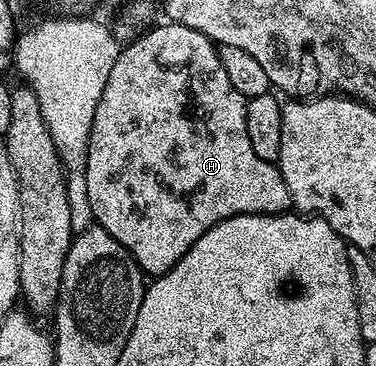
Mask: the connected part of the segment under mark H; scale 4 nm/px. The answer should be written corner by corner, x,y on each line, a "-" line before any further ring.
158,23
145,35
135,42
124,45
118,51
117,61
115,66
111,66
107,86
99,98
99,106
91,122
89,152
85,156
85,185
94,221
129,251
142,272
153,278
171,270
171,266
175,266
175,262
179,262
179,258
183,258
183,254
187,254
190,246
204,232
211,230
211,226
232,216
275,216
288,213
291,208
287,182
281,176
280,167
274,161
259,158
259,154
255,154
255,149
251,146
251,138
247,138
247,110
245,109
247,97
239,94
231,78
227,78
227,70
223,70
220,51
213,41
199,30
191,30
182,24
164,23

